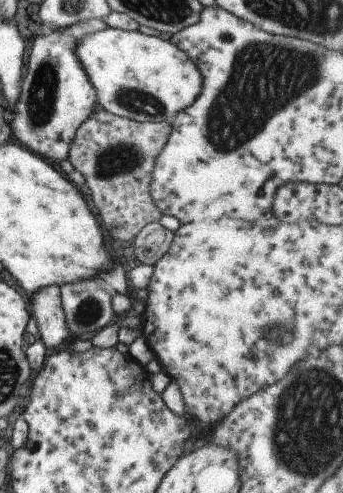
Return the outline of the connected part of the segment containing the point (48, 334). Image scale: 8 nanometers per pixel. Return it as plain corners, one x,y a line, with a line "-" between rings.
42,286
29,297
31,327
48,352
70,337
61,308
59,286

